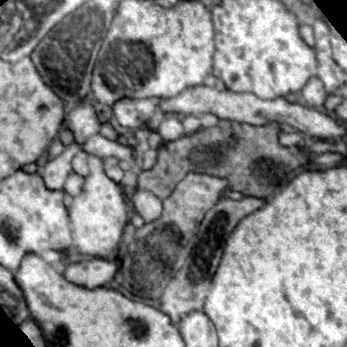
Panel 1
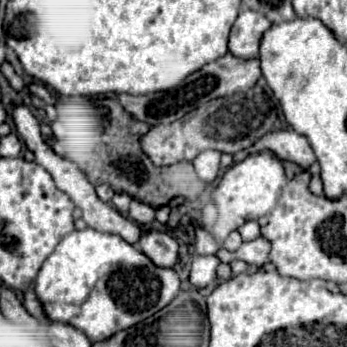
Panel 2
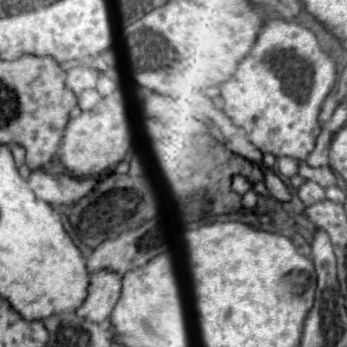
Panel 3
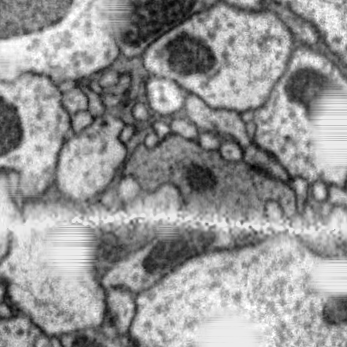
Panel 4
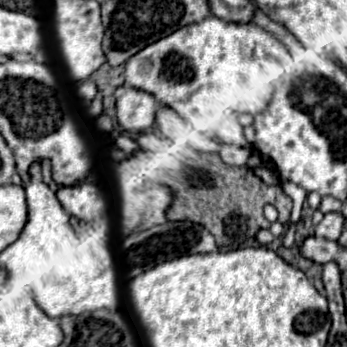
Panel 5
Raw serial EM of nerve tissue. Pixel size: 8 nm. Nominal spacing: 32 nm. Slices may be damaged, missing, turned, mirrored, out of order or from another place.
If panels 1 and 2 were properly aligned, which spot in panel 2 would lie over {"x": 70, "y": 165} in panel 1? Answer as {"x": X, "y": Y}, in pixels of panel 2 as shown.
{"x": 242, "y": 245}

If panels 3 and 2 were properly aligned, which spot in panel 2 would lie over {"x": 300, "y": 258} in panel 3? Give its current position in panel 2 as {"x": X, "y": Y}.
{"x": 15, "y": 51}

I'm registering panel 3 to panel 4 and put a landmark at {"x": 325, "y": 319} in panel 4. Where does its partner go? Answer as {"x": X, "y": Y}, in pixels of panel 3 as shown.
{"x": 278, "y": 295}

